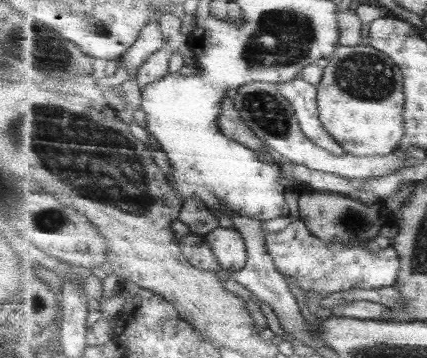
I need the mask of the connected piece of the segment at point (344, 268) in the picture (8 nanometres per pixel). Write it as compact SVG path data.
M298 220L282 232L266 236L270 257L284 275L294 277L302 290L317 290L326 296L354 288L380 289L396 285L401 269L400 256L390 245L386 249L370 250L366 245L328 244L320 240L307 225Z

